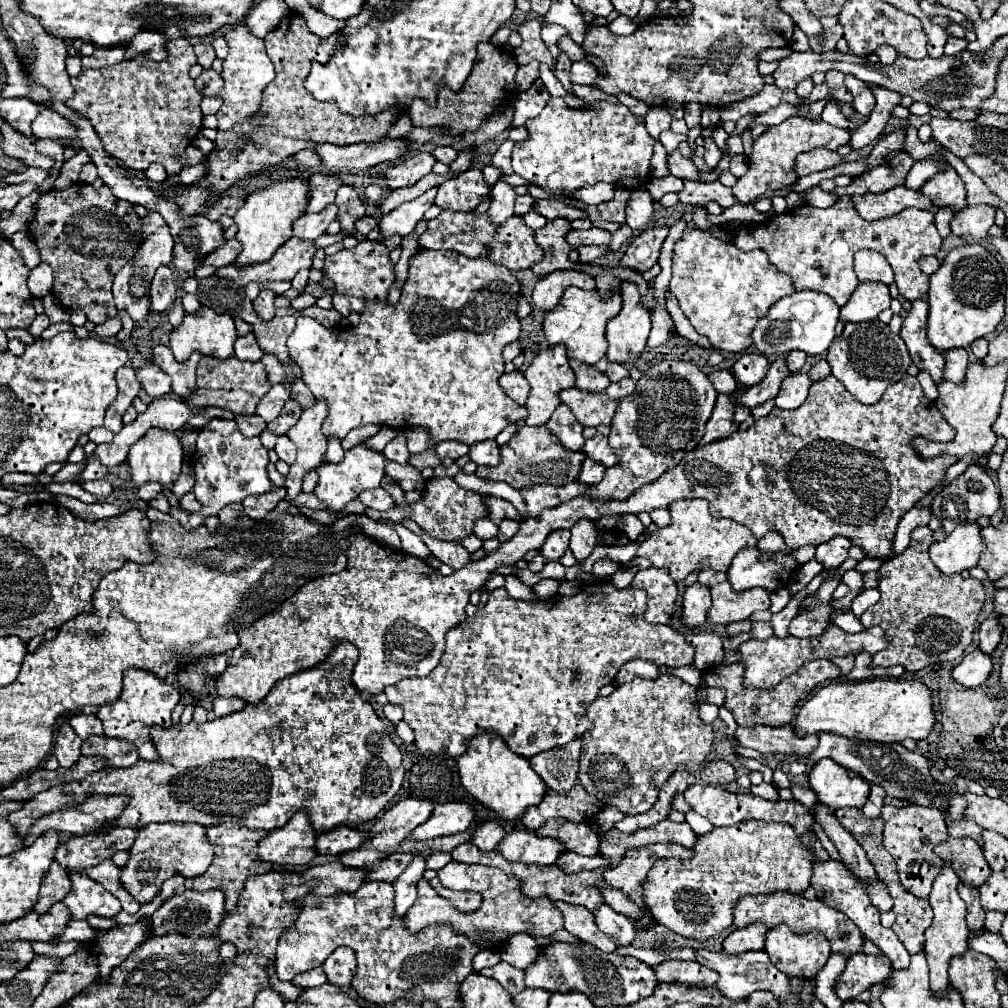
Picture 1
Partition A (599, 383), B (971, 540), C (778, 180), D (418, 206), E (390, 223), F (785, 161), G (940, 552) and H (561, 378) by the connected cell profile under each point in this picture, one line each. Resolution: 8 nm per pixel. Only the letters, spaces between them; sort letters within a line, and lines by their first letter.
A
B G
C F
D E
H

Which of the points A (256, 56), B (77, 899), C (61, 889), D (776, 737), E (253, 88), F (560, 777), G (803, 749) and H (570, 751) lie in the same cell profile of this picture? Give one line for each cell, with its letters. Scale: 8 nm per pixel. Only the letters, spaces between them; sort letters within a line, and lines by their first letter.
A E
B
C
D G
F H

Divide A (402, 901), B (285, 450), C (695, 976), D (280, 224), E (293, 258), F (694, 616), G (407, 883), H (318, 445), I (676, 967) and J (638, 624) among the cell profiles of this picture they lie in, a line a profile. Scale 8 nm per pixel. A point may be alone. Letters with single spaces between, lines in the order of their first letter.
A G
B
C I
D
E
F
H
J

